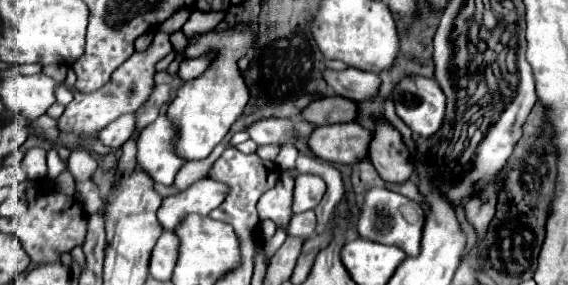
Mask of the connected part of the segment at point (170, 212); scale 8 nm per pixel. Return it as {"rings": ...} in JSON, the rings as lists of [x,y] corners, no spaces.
{"rings":[[[203,178],[189,186],[185,192],[163,198],[163,204],[159,208],[159,224],[165,230],[177,230],[177,224],[189,214],[201,214],[207,216],[211,210],[215,210],[227,196],[227,186],[209,178]]]}

